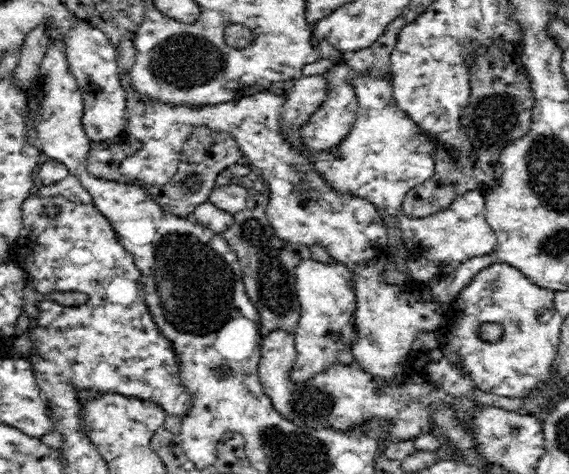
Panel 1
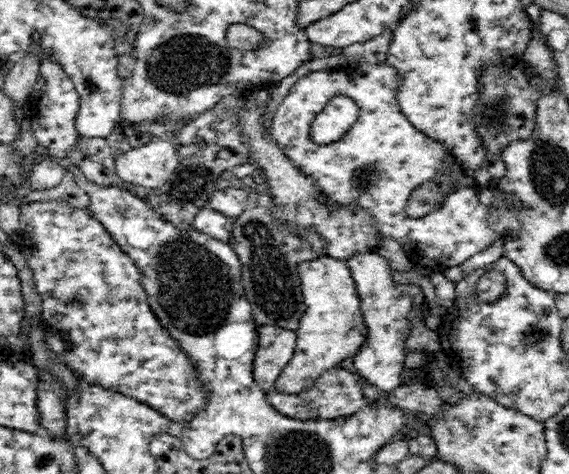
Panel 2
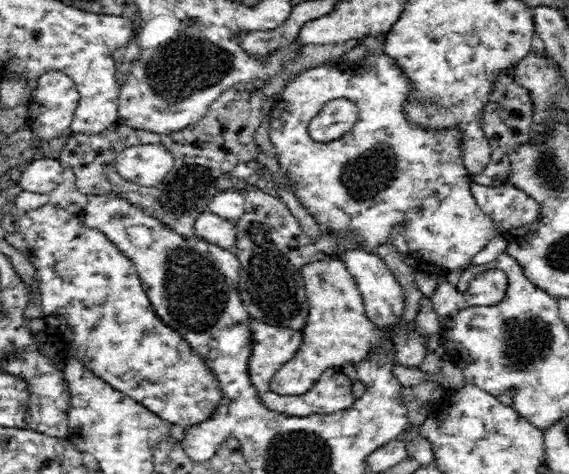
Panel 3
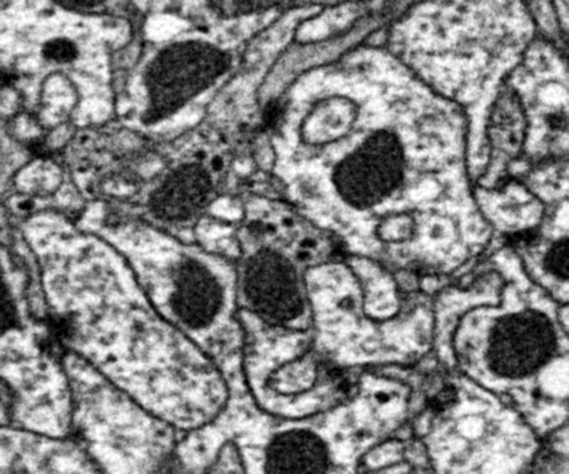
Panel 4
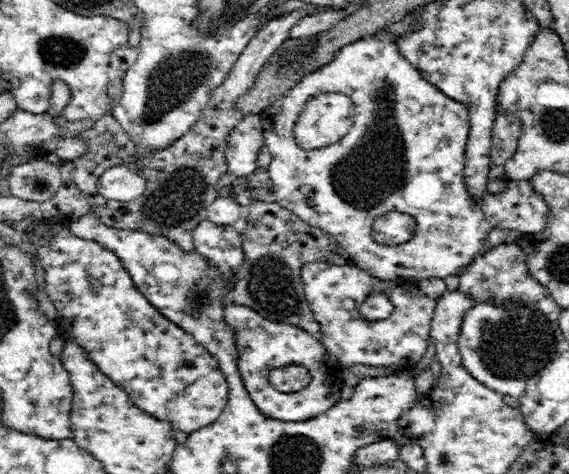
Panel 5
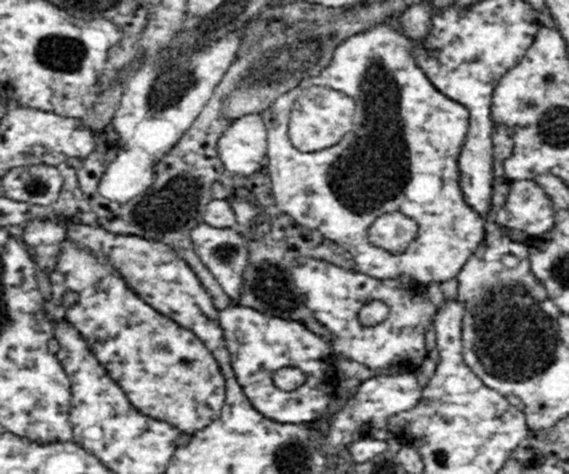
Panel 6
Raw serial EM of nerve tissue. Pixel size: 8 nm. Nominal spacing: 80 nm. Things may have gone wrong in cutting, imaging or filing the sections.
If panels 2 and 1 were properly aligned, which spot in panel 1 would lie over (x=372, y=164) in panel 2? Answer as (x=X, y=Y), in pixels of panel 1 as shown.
(x=372, y=164)

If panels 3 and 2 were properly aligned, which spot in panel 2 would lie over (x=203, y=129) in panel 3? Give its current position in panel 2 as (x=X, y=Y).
(x=203, y=129)

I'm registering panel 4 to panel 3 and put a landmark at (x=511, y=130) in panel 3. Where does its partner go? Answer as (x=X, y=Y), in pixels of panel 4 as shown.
(x=511, y=130)

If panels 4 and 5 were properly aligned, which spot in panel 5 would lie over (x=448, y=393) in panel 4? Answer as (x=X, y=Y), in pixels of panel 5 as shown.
(x=448, y=393)

